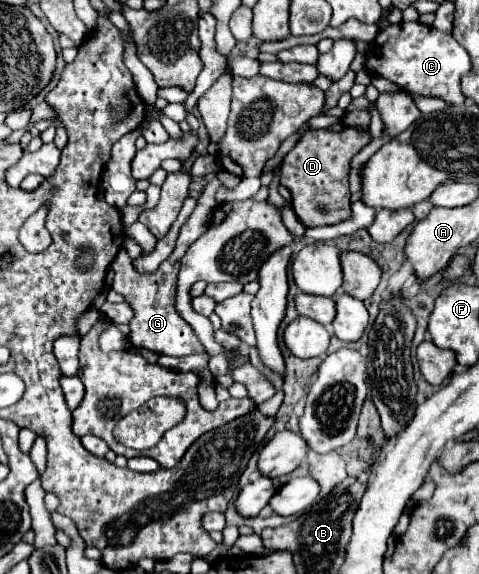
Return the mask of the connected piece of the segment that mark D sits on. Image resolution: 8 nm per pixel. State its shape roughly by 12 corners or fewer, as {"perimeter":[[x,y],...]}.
{"perimeter":[[366,129],[304,133],[280,183],[304,227],[350,217]]}

